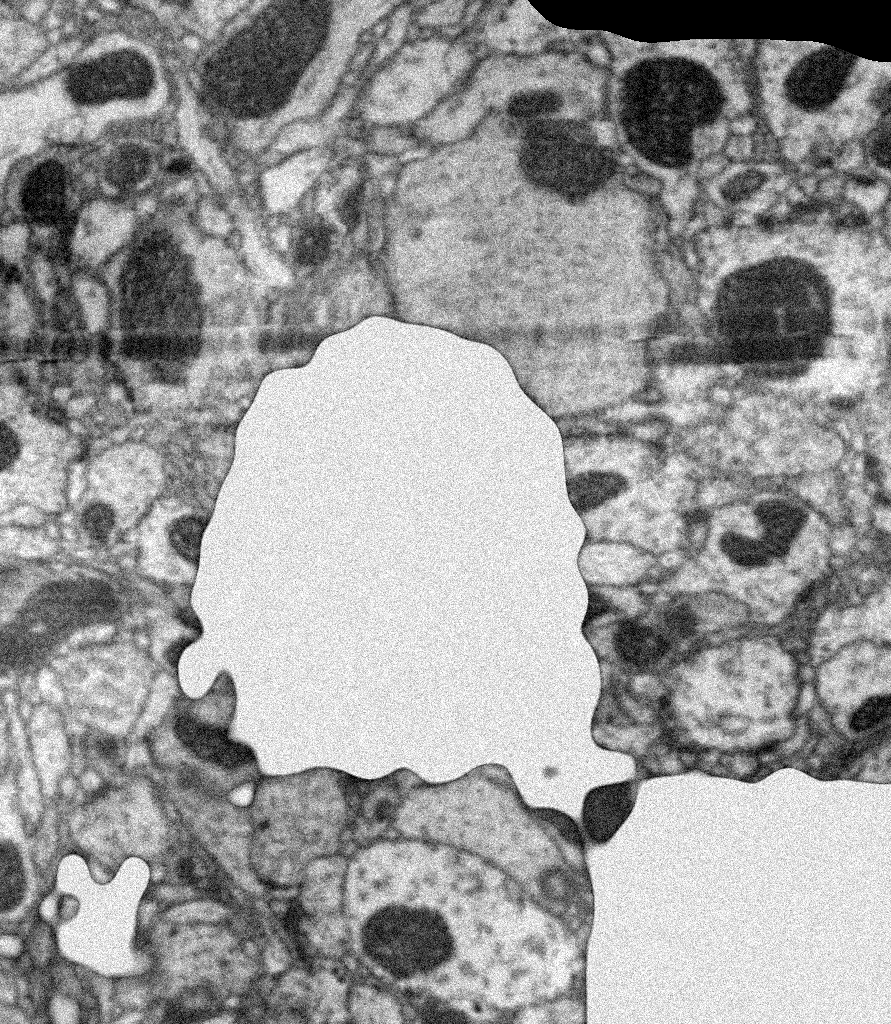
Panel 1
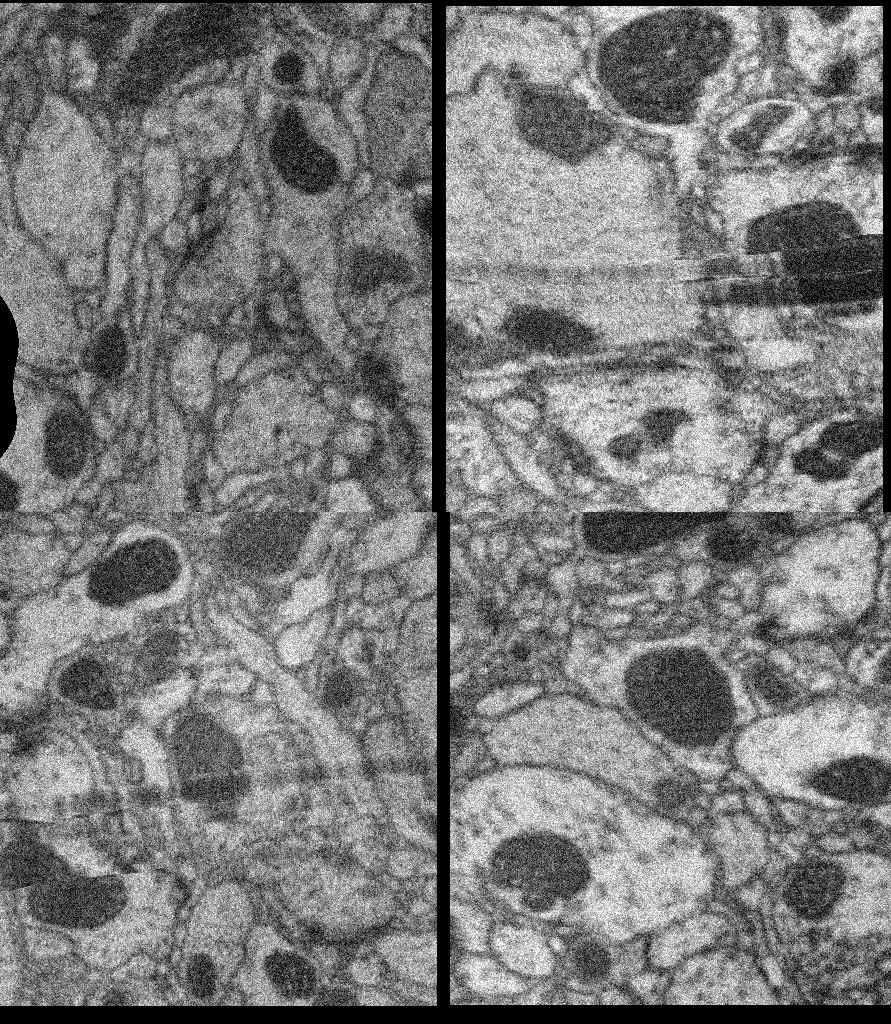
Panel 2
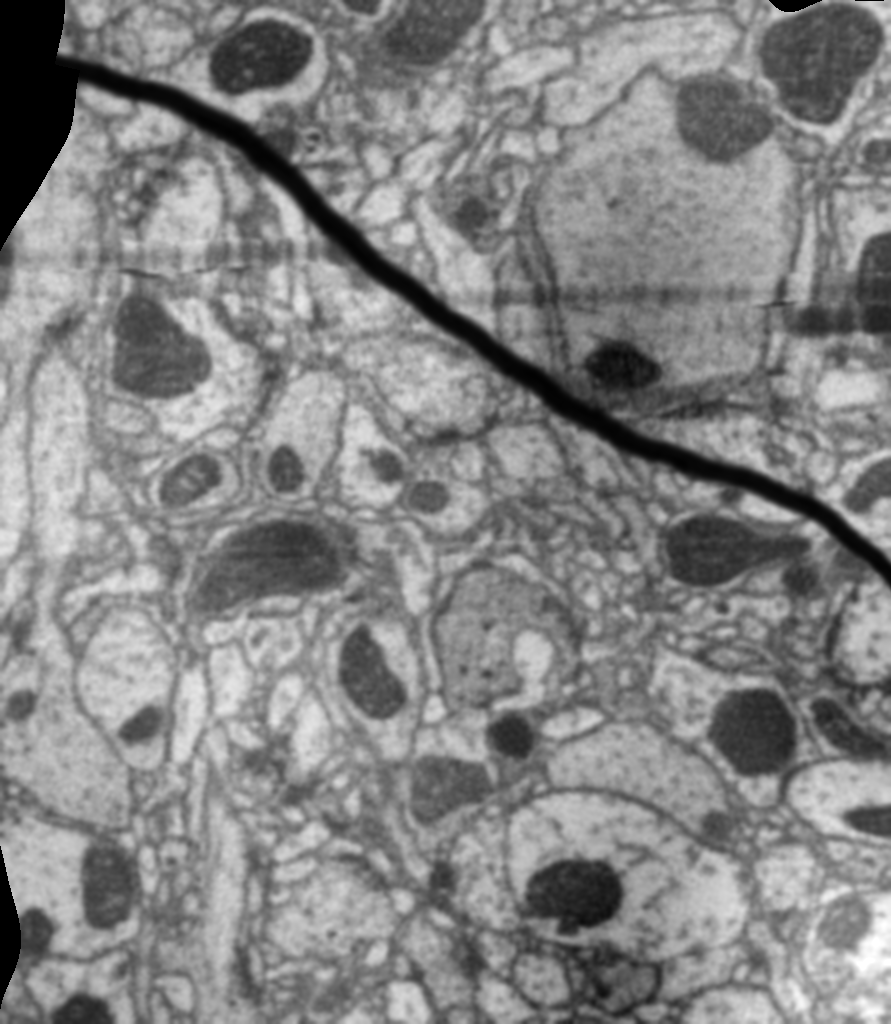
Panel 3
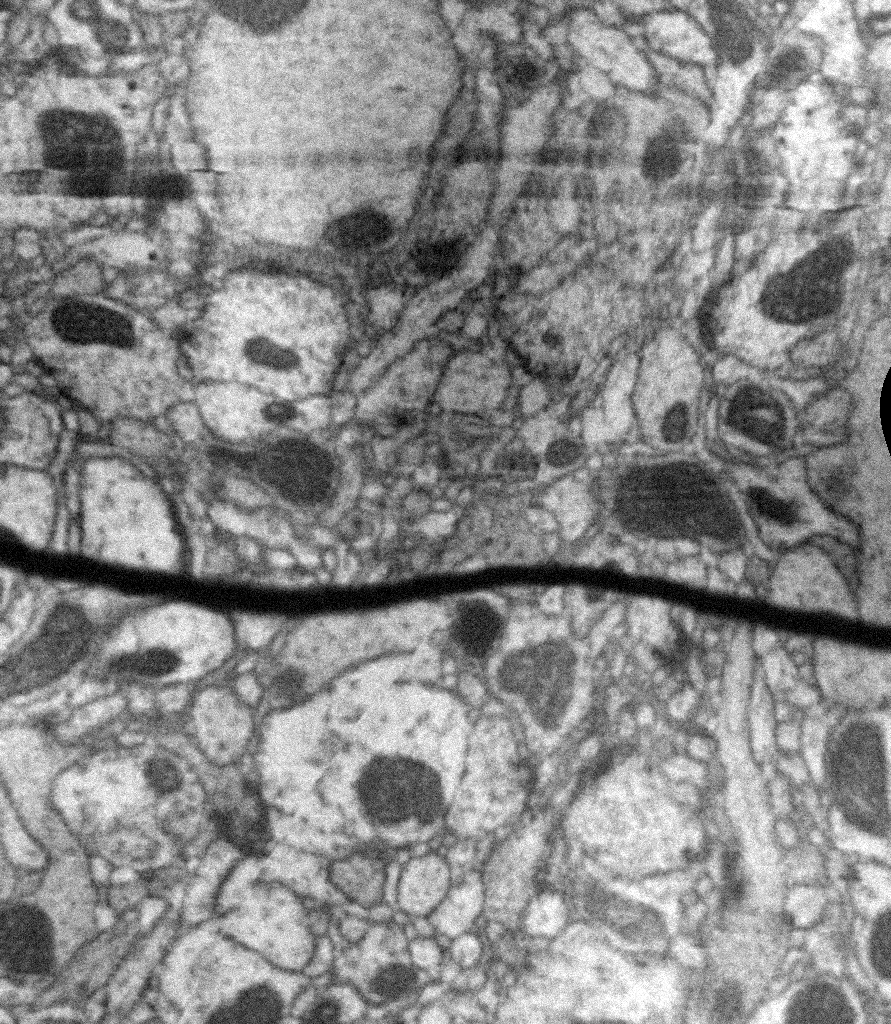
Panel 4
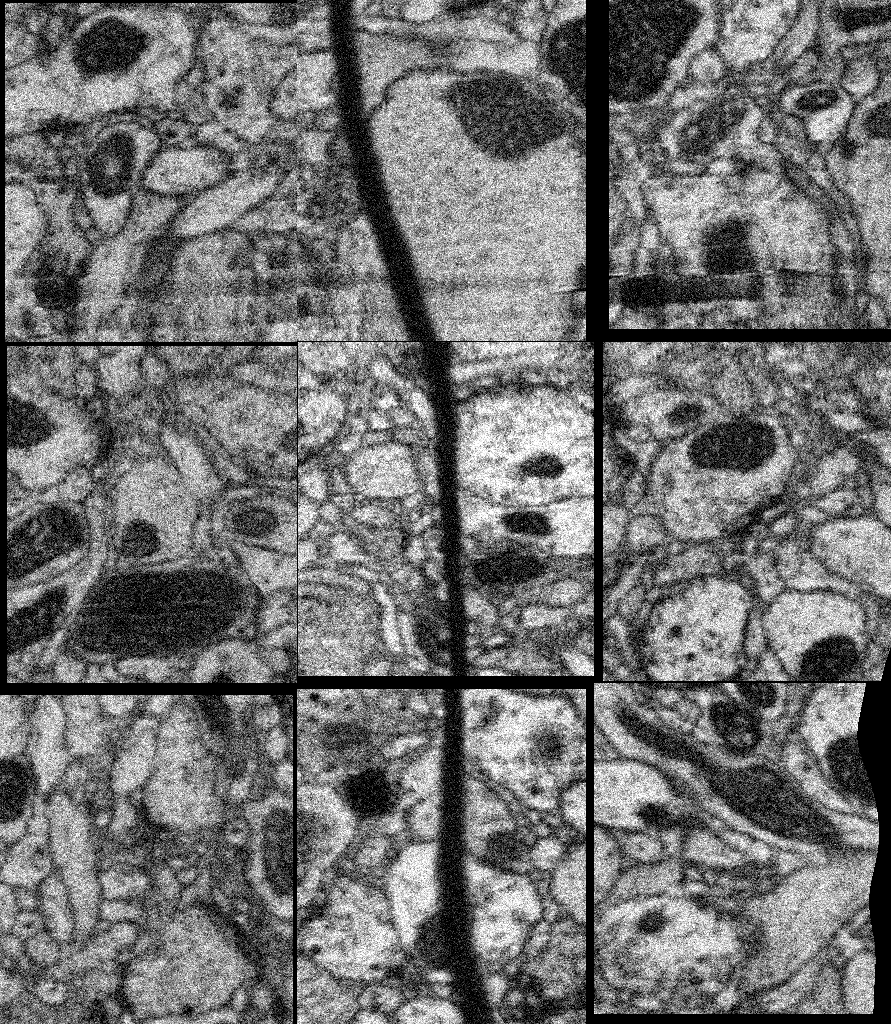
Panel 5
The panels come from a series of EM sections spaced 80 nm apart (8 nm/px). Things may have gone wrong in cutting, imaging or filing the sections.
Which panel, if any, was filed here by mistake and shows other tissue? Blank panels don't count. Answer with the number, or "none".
none

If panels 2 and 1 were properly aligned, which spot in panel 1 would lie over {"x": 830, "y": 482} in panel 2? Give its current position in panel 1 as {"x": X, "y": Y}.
{"x": 755, "y": 567}

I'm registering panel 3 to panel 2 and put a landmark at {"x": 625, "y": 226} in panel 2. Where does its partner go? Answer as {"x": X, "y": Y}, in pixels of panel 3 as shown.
{"x": 755, "y": 236}

